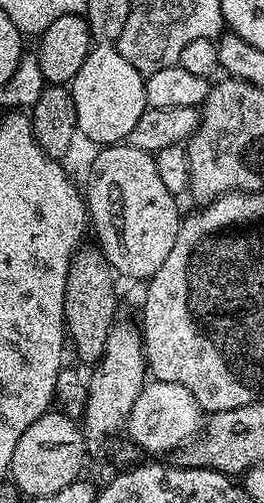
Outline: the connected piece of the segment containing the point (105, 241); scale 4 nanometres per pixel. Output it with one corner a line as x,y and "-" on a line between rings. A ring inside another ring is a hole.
115,144
112,146
103,146
97,151
99,154
95,156
94,163
90,166
90,179
84,185
84,206
88,211
88,222
94,225
94,230
98,233
97,245
103,254
106,255
106,261
114,267
119,275
122,274
126,278
142,278
148,280
158,271
160,264
164,264
164,260
168,257
168,252
172,252
172,244
176,244
176,236
178,235
178,227
180,225
180,213
178,214
179,199
172,192
168,192
168,188
164,188
160,175
156,172
156,164
154,163
154,155
149,154
147,150
141,150
129,144

